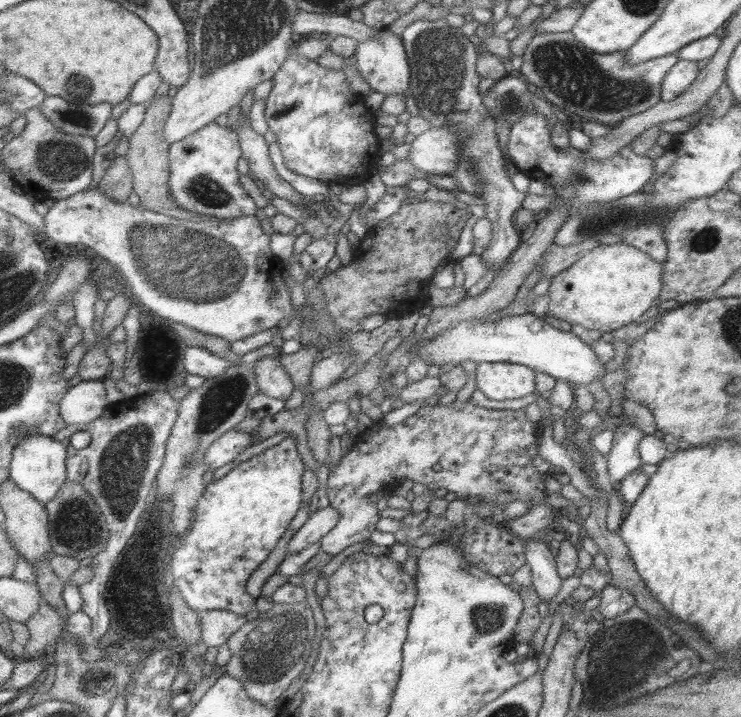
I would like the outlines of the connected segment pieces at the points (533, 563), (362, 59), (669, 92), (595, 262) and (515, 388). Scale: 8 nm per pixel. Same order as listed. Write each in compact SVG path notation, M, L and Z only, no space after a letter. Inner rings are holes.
M529 539L524 542L524 562L532 569L532 586L541 603L548 604L560 590L561 578L555 571L555 560L549 551L548 542L544 540Z
M381 31L379 35L373 36L373 39L367 39L363 43L355 42L353 56L355 56L356 64L354 71L362 75L372 91L381 92L384 95L407 93L410 83L410 69L399 36L393 35L389 31Z
M677 60L661 79L659 98L668 101L681 94L695 80L700 64L687 60Z
M622 241L611 245L595 242L595 247L569 266L569 269L550 278L547 292L550 301L546 314L570 322L571 325L578 324L587 330L601 333L614 331L631 322L637 323L641 314L657 301L662 287L662 272L663 264L651 261L644 252Z
M480 362L474 373L476 388L489 400L515 400L535 390L535 371L522 364Z

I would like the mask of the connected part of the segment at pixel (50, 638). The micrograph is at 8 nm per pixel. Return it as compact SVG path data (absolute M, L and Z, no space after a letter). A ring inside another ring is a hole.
M44 601L25 624L30 634L30 639L23 646L25 659L33 659L48 650L62 633L62 617Z

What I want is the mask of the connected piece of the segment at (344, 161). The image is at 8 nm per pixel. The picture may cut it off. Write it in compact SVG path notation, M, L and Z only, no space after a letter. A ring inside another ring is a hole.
M291 54L272 76L271 90L264 99L264 119L268 130L277 137L284 166L291 172L328 184L343 183L346 186L363 184L372 174L381 140L374 133L373 116L361 95L351 90L346 81L347 75L344 71L323 68L301 54Z

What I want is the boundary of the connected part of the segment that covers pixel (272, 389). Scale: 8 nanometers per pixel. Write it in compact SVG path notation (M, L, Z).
M275 355L256 358L252 371L259 393L285 401L294 389L286 368Z

